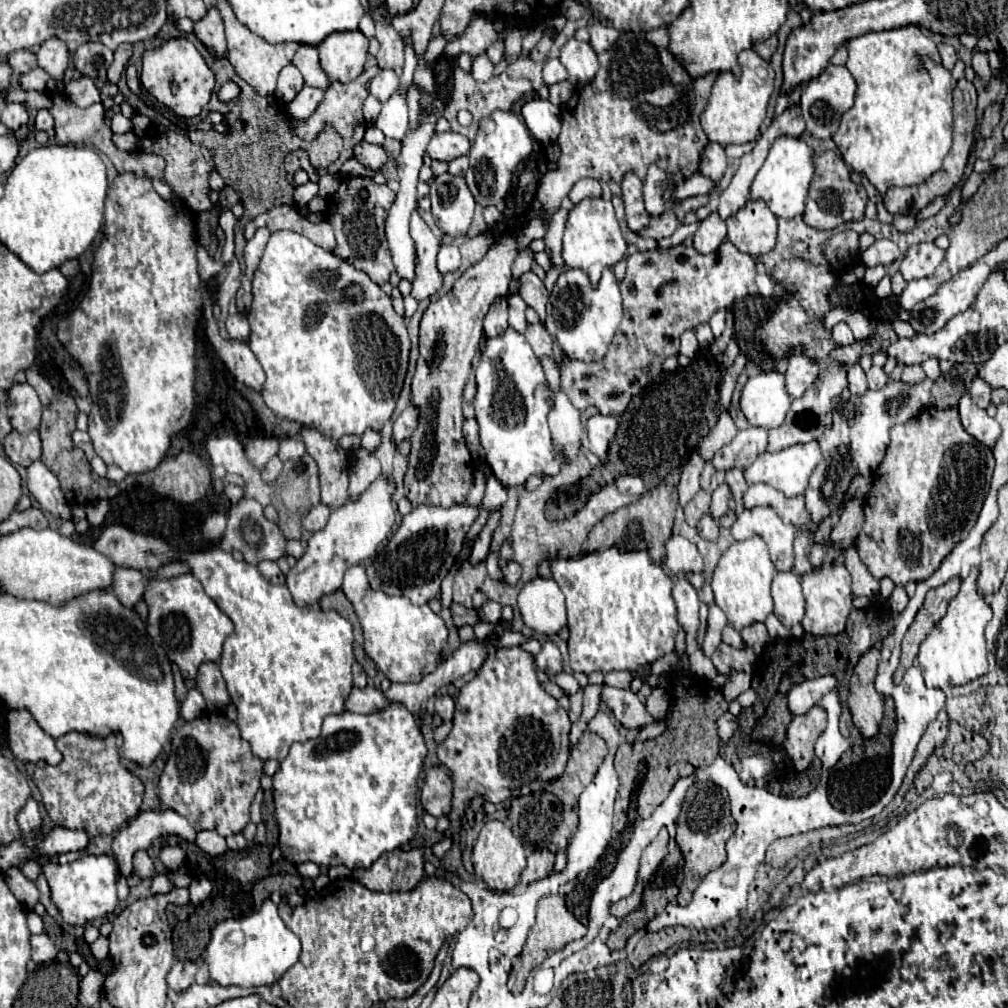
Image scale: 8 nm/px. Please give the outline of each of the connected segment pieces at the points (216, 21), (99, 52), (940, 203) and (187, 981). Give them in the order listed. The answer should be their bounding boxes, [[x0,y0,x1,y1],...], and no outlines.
[[195,8,227,56],[75,42,113,86],[916,197,945,220],[167,960,197,992]]

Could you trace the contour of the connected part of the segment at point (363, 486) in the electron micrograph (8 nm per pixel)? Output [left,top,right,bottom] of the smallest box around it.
[349,448,381,500]

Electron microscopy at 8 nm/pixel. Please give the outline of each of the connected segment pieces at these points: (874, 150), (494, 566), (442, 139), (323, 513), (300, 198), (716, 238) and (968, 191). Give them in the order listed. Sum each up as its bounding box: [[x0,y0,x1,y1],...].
[[833,24,953,194],[485,550,501,578],[427,132,471,162],[303,504,331,532],[293,182,317,206],[693,212,727,254],[961,172,983,202]]

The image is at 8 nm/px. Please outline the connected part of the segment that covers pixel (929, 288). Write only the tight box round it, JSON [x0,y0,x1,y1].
[901,278,937,310]

